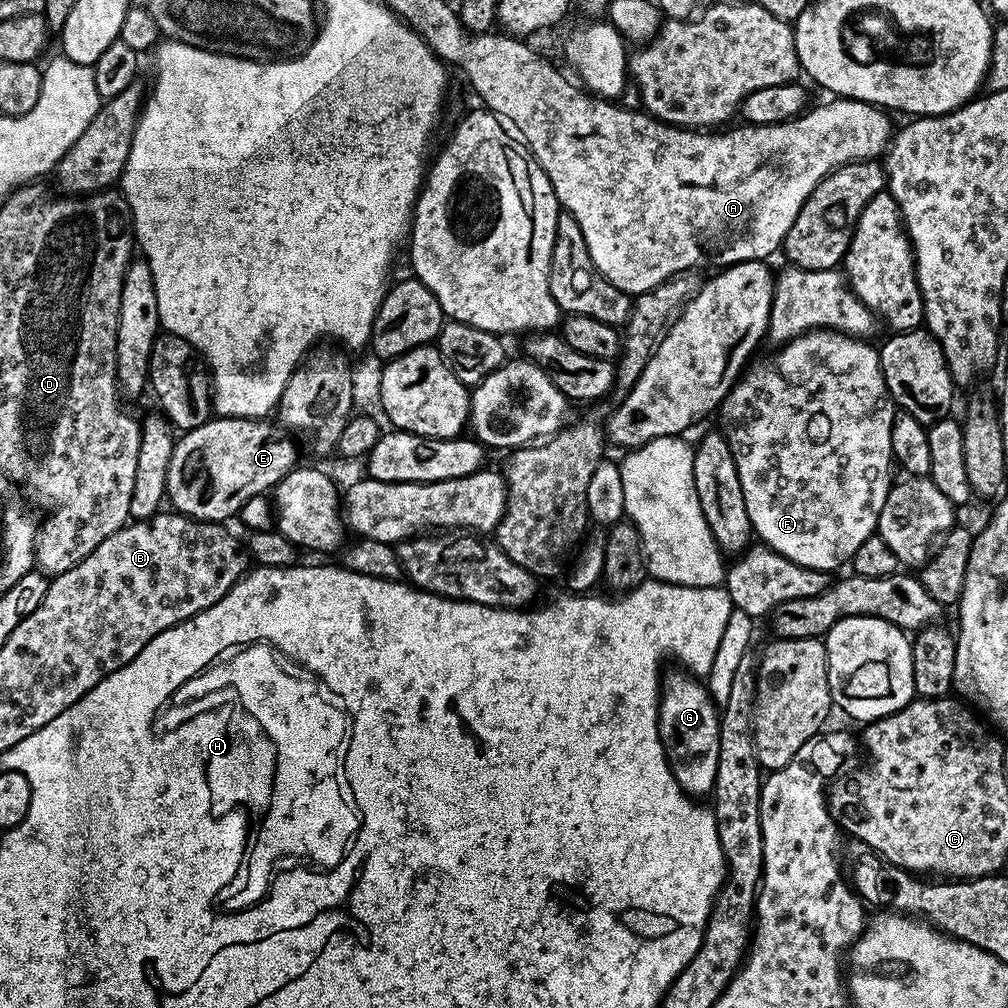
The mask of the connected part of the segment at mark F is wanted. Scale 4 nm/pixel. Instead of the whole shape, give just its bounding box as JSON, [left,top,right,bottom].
[718,328,897,574]

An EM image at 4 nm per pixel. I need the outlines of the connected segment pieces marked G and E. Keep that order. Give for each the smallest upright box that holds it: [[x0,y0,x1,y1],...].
[[658,670,721,798],[165,416,299,523]]

